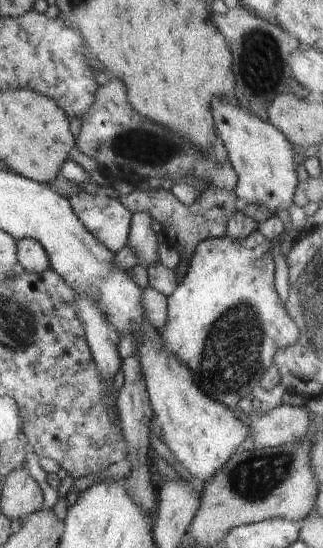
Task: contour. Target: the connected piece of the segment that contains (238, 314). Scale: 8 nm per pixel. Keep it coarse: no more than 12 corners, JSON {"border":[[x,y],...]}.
{"border":[[206,239],[162,348],[210,400],[251,402],[300,338],[272,248]]}

